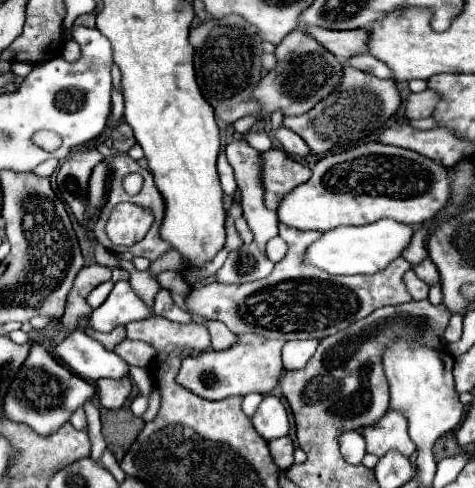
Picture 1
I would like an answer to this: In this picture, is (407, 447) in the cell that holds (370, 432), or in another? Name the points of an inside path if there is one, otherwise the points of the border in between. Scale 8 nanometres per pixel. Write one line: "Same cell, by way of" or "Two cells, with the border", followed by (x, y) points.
Same cell, by way of (380, 434)

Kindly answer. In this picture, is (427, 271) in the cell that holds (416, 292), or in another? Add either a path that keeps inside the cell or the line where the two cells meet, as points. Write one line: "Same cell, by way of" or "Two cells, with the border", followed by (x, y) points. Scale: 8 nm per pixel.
Two cells, with the border (412, 270), (415, 271), (419, 279), (422, 279), (425, 283), (427, 283), (427, 285), (430, 286)

